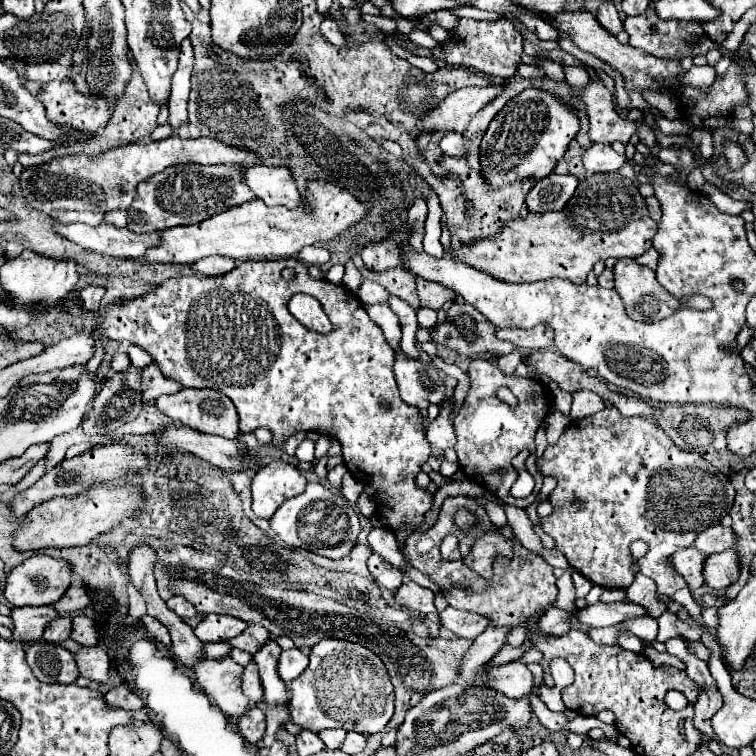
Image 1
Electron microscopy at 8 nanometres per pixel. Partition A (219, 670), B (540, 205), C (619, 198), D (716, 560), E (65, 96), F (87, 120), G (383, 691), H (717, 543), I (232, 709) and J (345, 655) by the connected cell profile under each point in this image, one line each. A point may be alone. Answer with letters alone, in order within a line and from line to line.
A I
B
C
D
E F
G J
H

